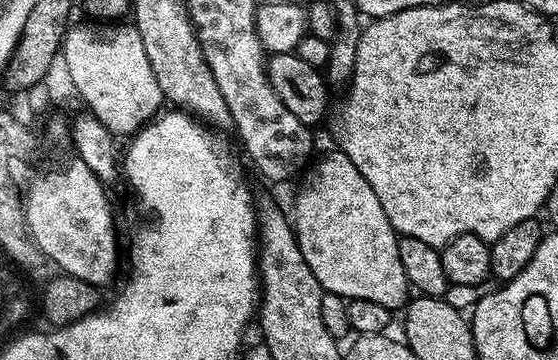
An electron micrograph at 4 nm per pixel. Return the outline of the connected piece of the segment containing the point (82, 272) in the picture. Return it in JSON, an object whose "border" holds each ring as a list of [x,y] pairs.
{"border":[[[71,158],[61,168],[52,168],[45,176],[36,176],[26,184],[24,217],[30,234],[43,254],[45,261],[57,264],[59,271],[87,284],[105,286],[116,276],[116,267],[121,267],[122,252],[116,249],[116,220],[112,217],[112,204],[104,193],[105,181],[98,179],[94,170],[78,158]]]}

